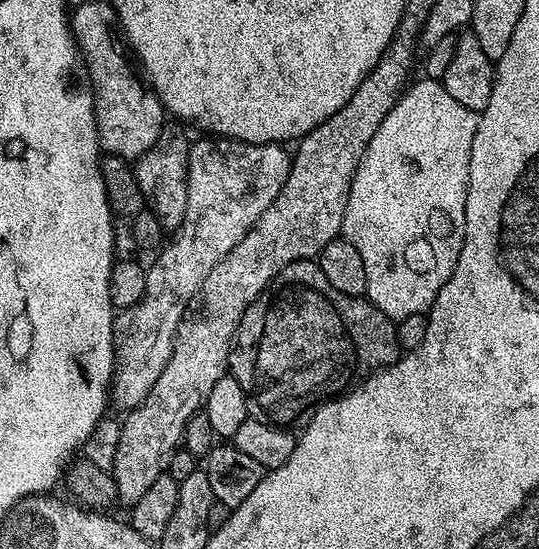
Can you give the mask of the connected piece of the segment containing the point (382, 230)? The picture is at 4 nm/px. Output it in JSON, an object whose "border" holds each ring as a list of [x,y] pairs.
{"border":[[[430,78],[422,79],[416,84],[414,81],[400,95],[393,110],[389,110],[389,114],[385,114],[385,118],[377,126],[377,134],[373,134],[373,138],[367,143],[367,148],[359,159],[359,165],[351,183],[341,233],[342,239],[357,246],[357,254],[361,254],[361,262],[365,266],[366,299],[370,300],[373,306],[377,306],[377,310],[381,310],[396,322],[418,312],[426,313],[430,309],[431,303],[437,298],[441,286],[451,277],[451,271],[457,266],[457,258],[461,254],[463,235],[465,234],[465,198],[469,182],[469,154],[473,146],[473,134],[477,134],[477,126],[479,125],[478,115],[469,111],[465,106],[461,106],[461,102],[457,102],[457,98],[452,98],[449,95],[449,90],[445,90],[443,83]]]}

